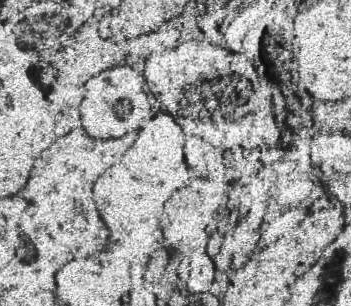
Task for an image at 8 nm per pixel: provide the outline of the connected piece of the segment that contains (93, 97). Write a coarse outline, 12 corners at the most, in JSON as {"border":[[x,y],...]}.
{"border":[[114,66],[86,84],[82,126],[120,138],[150,114],[142,76]]}

